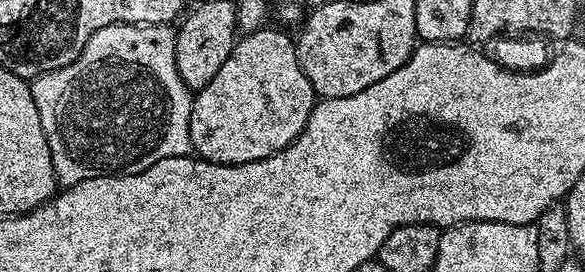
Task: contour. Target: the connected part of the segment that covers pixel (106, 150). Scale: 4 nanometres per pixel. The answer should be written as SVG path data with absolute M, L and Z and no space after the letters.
M115 24L96 31L78 58L59 70L33 79L30 91L44 124L52 152L54 174L63 187L101 174L143 170L156 160L181 158L191 153L190 107L192 92L180 80L174 55L175 31L166 24Z

